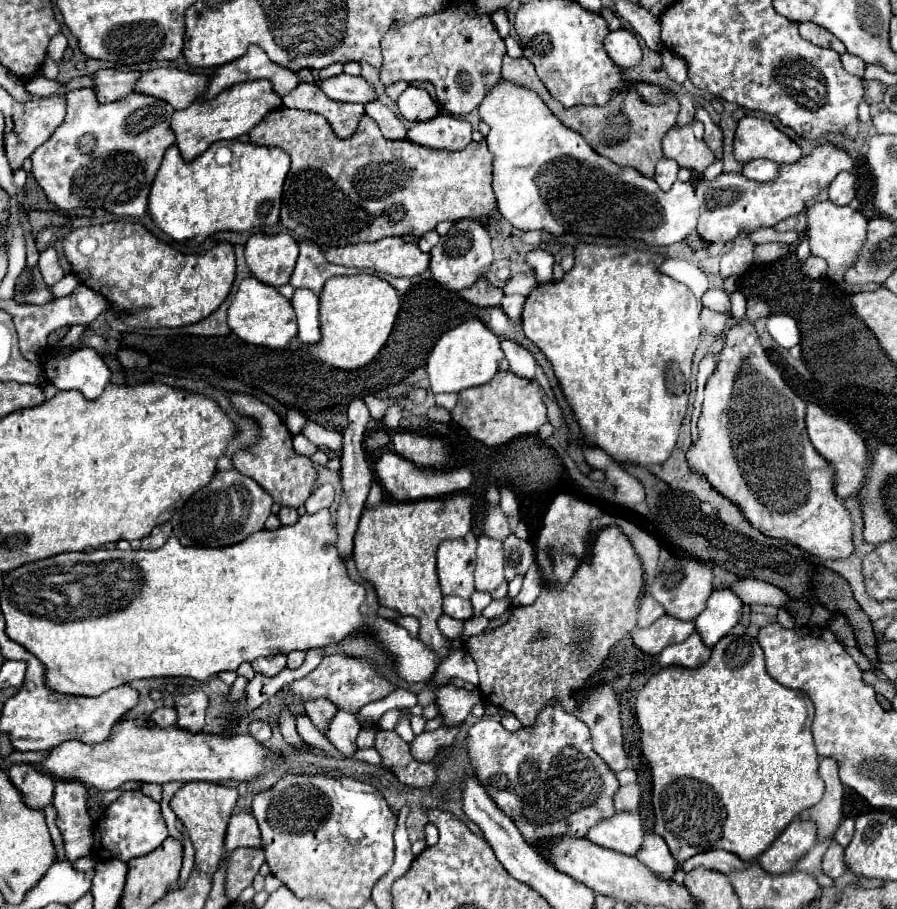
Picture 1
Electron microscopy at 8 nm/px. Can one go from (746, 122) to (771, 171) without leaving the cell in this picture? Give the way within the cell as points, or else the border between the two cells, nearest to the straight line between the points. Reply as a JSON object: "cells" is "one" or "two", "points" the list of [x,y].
{"cells":"two","points":[[741,164],[754,159],[764,158],[769,159],[770,161],[773,161],[774,163],[777,163],[779,165]]}

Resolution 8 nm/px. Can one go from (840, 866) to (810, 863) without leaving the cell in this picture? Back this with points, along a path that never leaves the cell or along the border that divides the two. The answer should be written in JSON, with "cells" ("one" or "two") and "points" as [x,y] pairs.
{"cells":"two","points":[[832,839],[832,844],[825,852],[824,860],[821,860],[821,870],[834,880]]}

